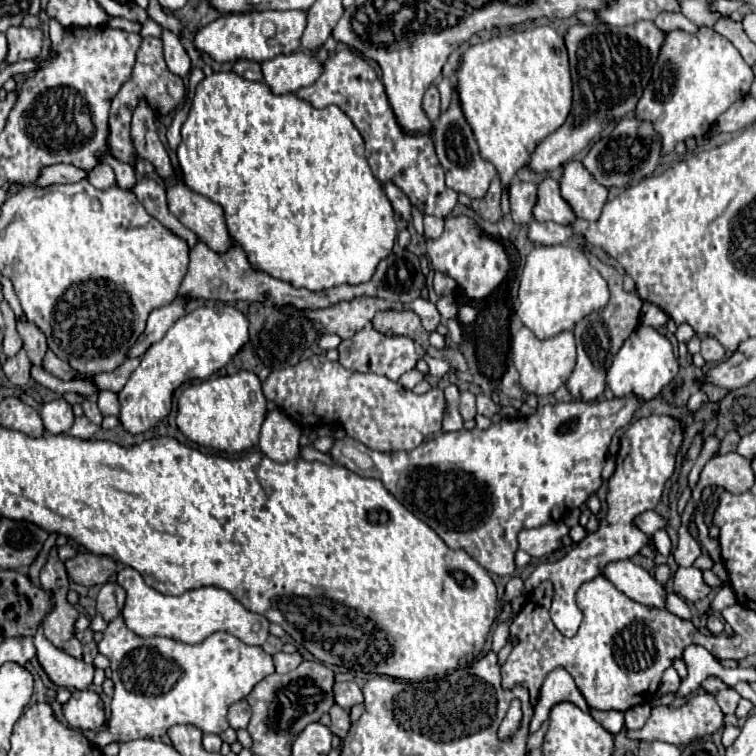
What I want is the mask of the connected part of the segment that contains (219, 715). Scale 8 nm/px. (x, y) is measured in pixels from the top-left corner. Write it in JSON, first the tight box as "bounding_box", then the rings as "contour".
{"bounding_box":[94,616,274,748],"contour":[[[118,616],[104,630],[104,638],[98,644],[98,650],[110,660],[112,680],[114,680],[114,698],[110,704],[110,720],[106,730],[100,730],[94,738],[94,744],[104,748],[110,742],[128,742],[136,738],[164,740],[170,726],[190,724],[202,730],[202,734],[222,734],[228,728],[226,712],[230,704],[246,698],[250,690],[268,674],[274,672],[272,656],[266,654],[260,646],[248,646],[228,632],[214,632],[200,644],[184,644],[170,638],[142,638],[126,628],[124,618]]]}

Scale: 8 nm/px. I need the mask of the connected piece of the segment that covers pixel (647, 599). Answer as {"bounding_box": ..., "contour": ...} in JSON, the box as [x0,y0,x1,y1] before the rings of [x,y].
{"bounding_box":[602,560,666,608],"contour":[[[620,560],[608,564],[602,574],[614,582],[614,586],[624,592],[630,600],[644,604],[648,608],[666,608],[664,586],[650,576],[644,568],[632,564],[630,560]]]}

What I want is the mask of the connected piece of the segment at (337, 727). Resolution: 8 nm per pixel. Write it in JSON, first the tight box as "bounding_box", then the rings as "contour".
{"bounding_box":[330,704,350,750],"contour":[[[336,704],[330,708],[330,718],[332,718],[332,724],[330,724],[330,730],[332,730],[332,734],[336,734],[338,738],[340,738],[340,746],[338,746],[338,750],[342,750],[342,742],[344,742],[344,738],[346,738],[346,732],[348,732],[348,728],[350,728],[350,718],[348,718],[348,712],[346,710],[342,710],[342,708],[338,708]]]}

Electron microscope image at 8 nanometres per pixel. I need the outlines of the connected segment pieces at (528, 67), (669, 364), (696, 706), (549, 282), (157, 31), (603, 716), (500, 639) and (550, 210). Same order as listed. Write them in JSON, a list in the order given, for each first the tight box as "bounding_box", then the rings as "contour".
[{"bounding_box":[456,26,572,180],"contour":[[[538,26],[528,32],[518,32],[502,38],[492,38],[488,42],[470,46],[462,64],[456,70],[456,88],[470,128],[480,146],[480,156],[492,162],[502,180],[512,180],[512,176],[530,162],[536,146],[556,132],[570,114],[572,108],[572,78],[568,68],[568,54],[560,34],[550,26]]]},{"bounding_box":[606,326,680,400],"contour":[[[640,326],[630,334],[630,338],[620,348],[618,356],[614,358],[614,362],[608,370],[606,382],[616,398],[634,394],[640,400],[654,400],[654,398],[660,398],[662,390],[674,382],[674,378],[678,376],[678,370],[680,370],[680,366],[674,356],[670,340],[662,334],[658,334],[654,328]]]},{"bounding_box":[638,692,724,746],"contour":[[[698,692],[680,708],[672,708],[672,706],[652,708],[652,716],[644,724],[644,728],[638,732],[638,738],[640,740],[660,740],[660,742],[668,742],[674,746],[686,746],[694,740],[716,734],[722,728],[724,728],[724,714],[722,714],[716,698],[708,692]]]},{"bounding_box":[518,246,610,340],"contour":[[[536,246],[524,264],[520,280],[520,308],[518,316],[536,338],[546,340],[560,332],[574,330],[574,326],[592,312],[602,312],[610,300],[606,280],[590,266],[586,254],[572,246]]]},{"bounding_box":[139,19,163,38],"contour":[[[148,19],[143,24],[143,28],[139,32],[139,34],[142,37],[152,36],[152,37],[160,38],[161,37],[162,30],[163,30],[163,28],[159,24],[157,24],[154,20]]]},{"bounding_box":[592,710,624,734],"contour":[[[592,710],[592,716],[612,734],[618,734],[624,728],[624,714],[622,712],[616,712],[616,710],[610,710],[610,712]]]},{"bounding_box":[492,622,510,652],"contour":[[[510,622],[498,624],[498,628],[494,630],[494,636],[492,636],[492,650],[494,652],[498,652],[508,642],[508,626],[510,626]]]},{"bounding_box":[534,178,574,224],"contour":[[[544,178],[536,184],[538,188],[538,200],[534,204],[534,220],[538,222],[548,222],[554,220],[558,224],[570,224],[574,222],[574,212],[572,208],[566,204],[566,200],[562,200],[560,190],[558,190],[558,182],[552,178]]]}]

